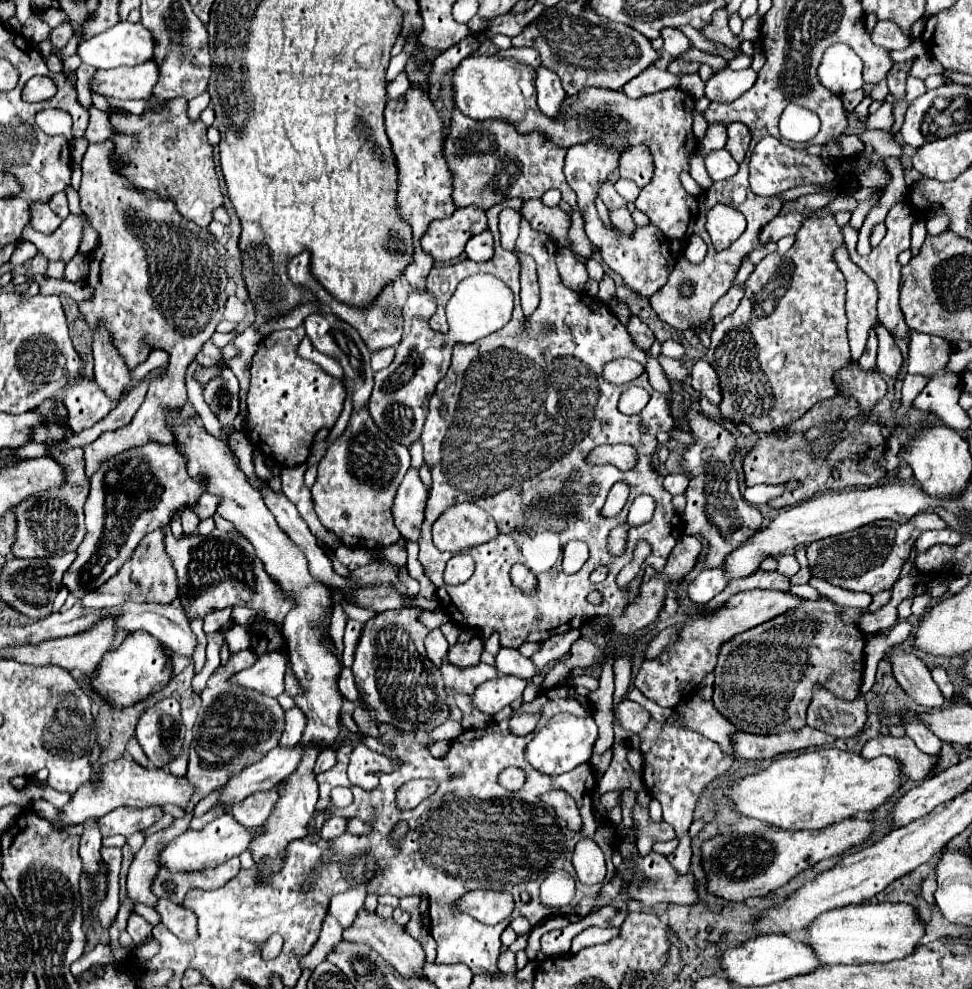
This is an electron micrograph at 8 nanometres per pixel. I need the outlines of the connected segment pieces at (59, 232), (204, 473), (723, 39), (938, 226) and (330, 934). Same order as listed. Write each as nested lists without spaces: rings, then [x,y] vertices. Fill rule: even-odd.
[[[69,214],[69,218],[65,218],[53,234],[41,234],[41,232],[35,232],[33,228],[27,226],[23,230],[23,238],[33,242],[49,262],[61,260],[67,264],[69,258],[73,258],[79,250],[81,230],[83,230],[81,218]]]
[[[167,408],[165,416],[167,416],[169,430],[175,434],[175,448],[185,458],[189,476],[203,478],[203,490],[219,498],[217,512],[225,520],[233,522],[233,526],[241,530],[241,534],[245,534],[249,542],[253,542],[257,556],[265,564],[265,570],[269,570],[269,574],[281,584],[281,588],[287,590],[297,600],[299,606],[293,608],[283,622],[283,634],[287,640],[287,652],[293,664],[293,670],[299,676],[299,682],[307,686],[307,694],[301,698],[295,698],[295,704],[301,706],[301,710],[307,714],[307,720],[309,720],[301,742],[313,742],[317,738],[325,738],[325,742],[333,742],[341,726],[339,724],[341,694],[337,690],[337,678],[339,678],[341,668],[335,658],[335,648],[329,650],[321,644],[321,634],[327,634],[327,626],[329,626],[329,620],[325,618],[325,610],[331,606],[331,600],[329,600],[331,592],[325,590],[325,586],[321,586],[315,578],[311,578],[305,556],[279,530],[261,494],[257,494],[259,490],[255,490],[249,484],[247,476],[239,468],[229,444],[209,434],[197,422],[197,412],[191,412],[189,416],[185,416],[185,412],[179,408]]]
[[[727,8],[715,10],[711,22],[701,28],[701,34],[703,34],[707,40],[713,40],[713,42],[717,42],[717,44],[723,44],[723,46],[727,46],[727,48],[731,48],[731,50],[739,50],[741,42],[739,42],[739,38],[729,30],[727,18],[729,18]]]
[[[937,214],[937,216],[927,220],[927,232],[929,234],[941,234],[949,228],[949,224],[951,224],[951,220],[947,214]]]
[[[329,914],[329,918],[325,918],[325,926],[321,930],[317,944],[307,954],[307,958],[301,960],[301,968],[313,968],[313,966],[321,964],[327,958],[327,954],[341,942],[341,932],[343,932],[341,924]]]

